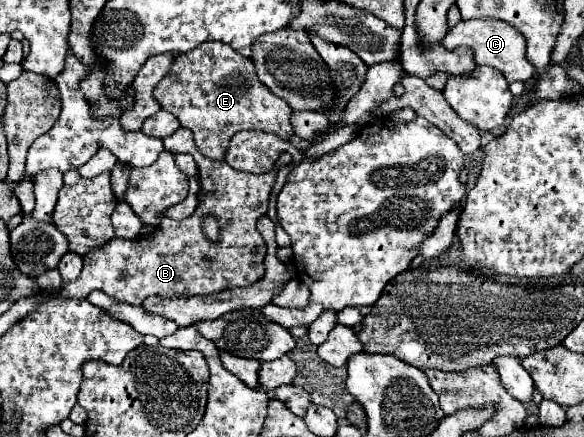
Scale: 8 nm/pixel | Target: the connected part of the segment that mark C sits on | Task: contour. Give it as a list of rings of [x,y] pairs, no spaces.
[[[489,17],[459,21],[443,37],[443,45],[447,49],[455,49],[455,47],[461,47],[461,45],[471,47],[475,51],[477,65],[489,65],[489,67],[499,69],[509,83],[513,83],[513,81],[525,83],[525,81],[533,79],[533,65],[525,57],[525,37],[521,33],[517,33],[505,21],[497,21],[497,19],[489,19]]]

